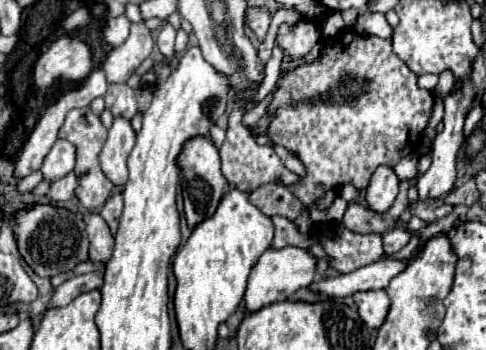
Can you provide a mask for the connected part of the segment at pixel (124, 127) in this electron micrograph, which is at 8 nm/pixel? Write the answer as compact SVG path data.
M122 115L114 117L114 123L108 129L108 139L100 153L100 163L102 171L116 187L122 187L126 183L128 177L126 159L134 147L134 141L136 141L136 131L132 129L130 119Z

